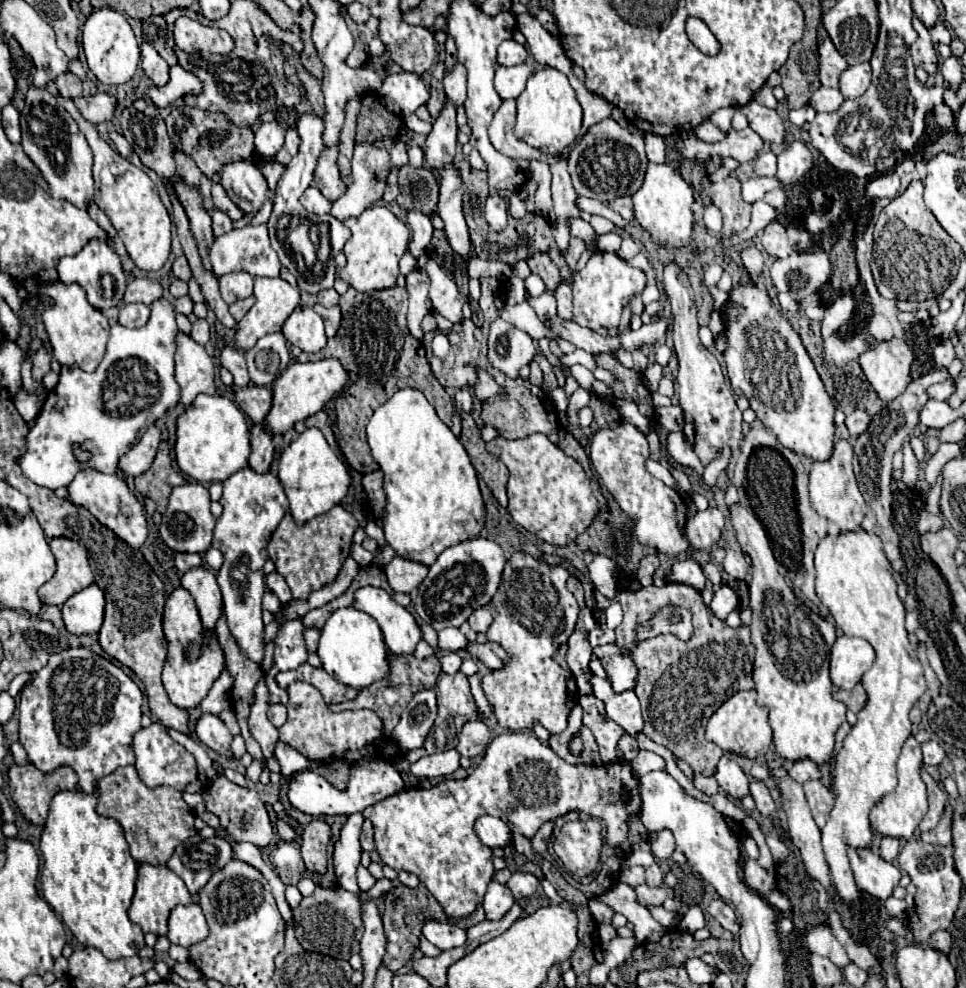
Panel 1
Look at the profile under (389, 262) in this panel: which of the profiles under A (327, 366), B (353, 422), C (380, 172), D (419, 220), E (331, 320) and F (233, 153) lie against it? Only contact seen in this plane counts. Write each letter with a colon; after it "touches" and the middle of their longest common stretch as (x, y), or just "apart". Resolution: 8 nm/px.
A: apart
B: touches (360, 291)
C: touches (361, 213)
D: touches (409, 235)
E: apart
F: apart

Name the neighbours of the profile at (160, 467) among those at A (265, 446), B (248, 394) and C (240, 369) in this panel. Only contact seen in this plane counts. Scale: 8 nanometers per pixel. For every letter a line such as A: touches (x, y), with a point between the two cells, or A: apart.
A: apart
B: apart
C: apart

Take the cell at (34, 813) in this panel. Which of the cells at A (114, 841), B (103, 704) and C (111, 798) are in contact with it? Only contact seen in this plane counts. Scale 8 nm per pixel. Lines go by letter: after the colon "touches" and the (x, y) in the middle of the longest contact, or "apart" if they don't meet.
A: touches (50, 802)
B: touches (56, 768)
C: apart

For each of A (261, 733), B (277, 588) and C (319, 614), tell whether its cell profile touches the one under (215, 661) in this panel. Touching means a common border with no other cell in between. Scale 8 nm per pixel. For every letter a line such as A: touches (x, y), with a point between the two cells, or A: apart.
A: apart
B: apart
C: apart

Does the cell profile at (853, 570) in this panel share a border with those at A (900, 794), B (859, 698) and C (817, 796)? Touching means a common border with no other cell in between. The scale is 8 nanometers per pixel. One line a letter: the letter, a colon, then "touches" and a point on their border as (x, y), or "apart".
A: touches (893, 789)
B: touches (866, 695)
C: touches (831, 809)

